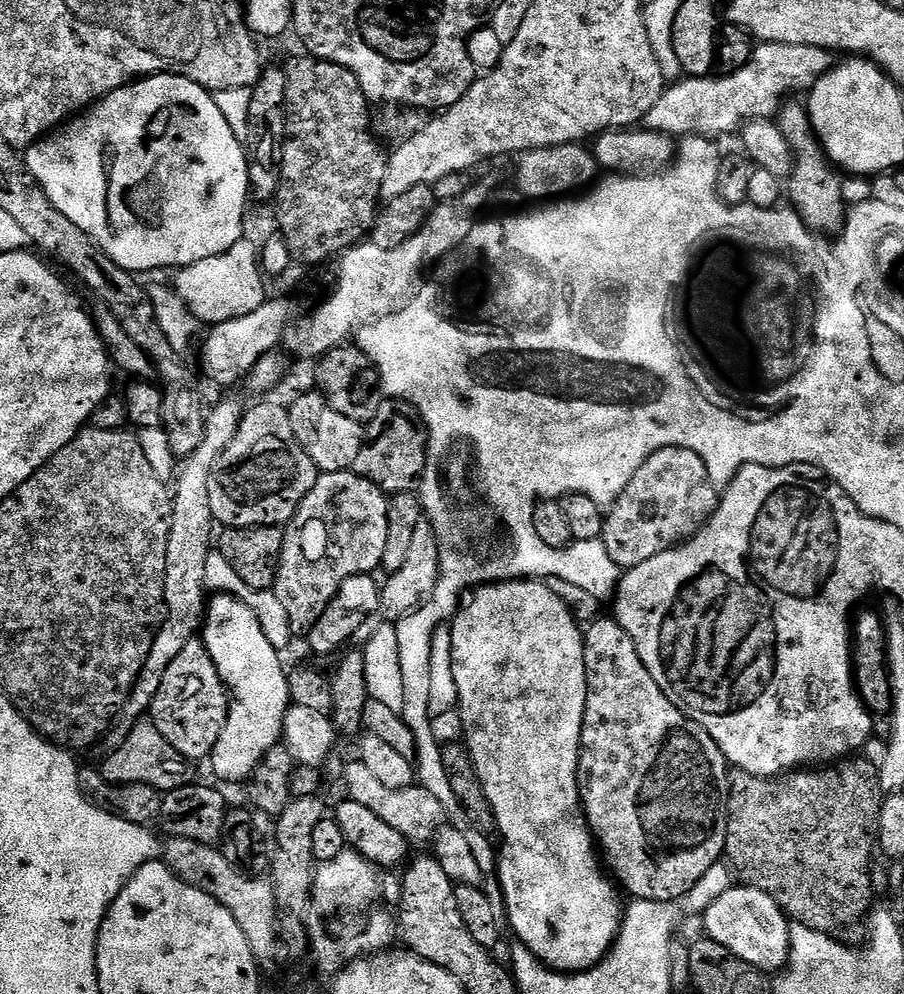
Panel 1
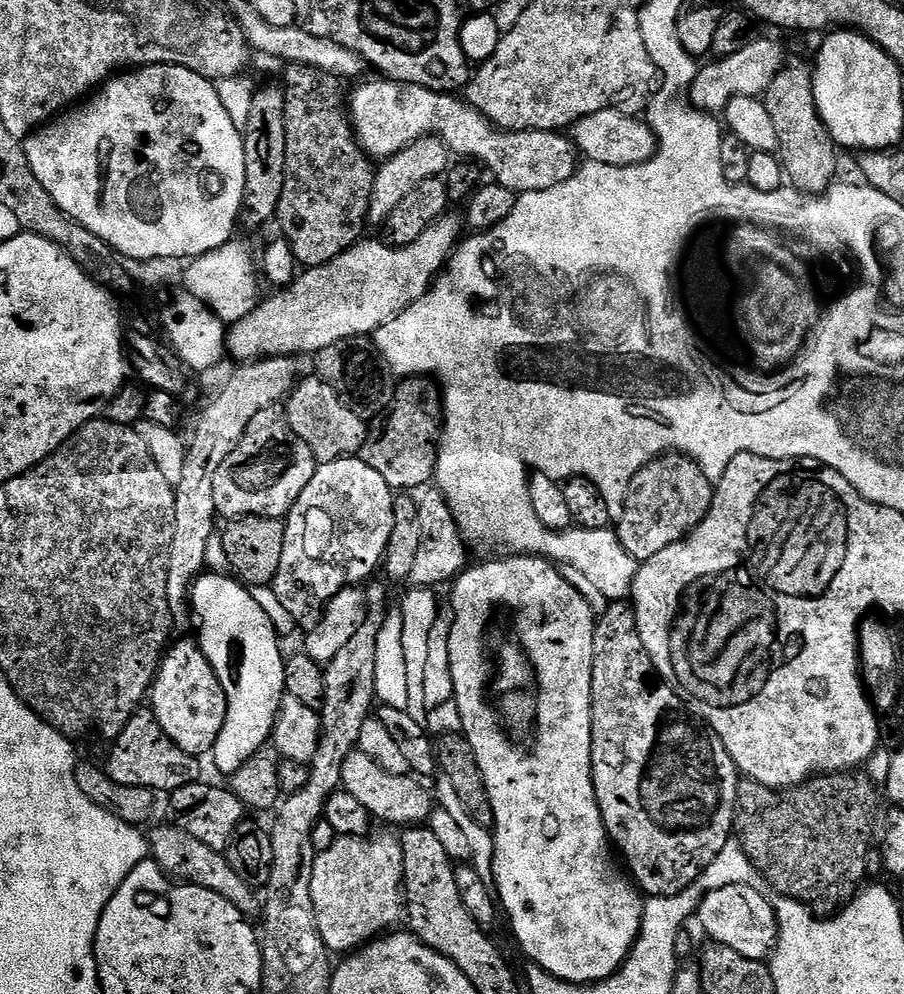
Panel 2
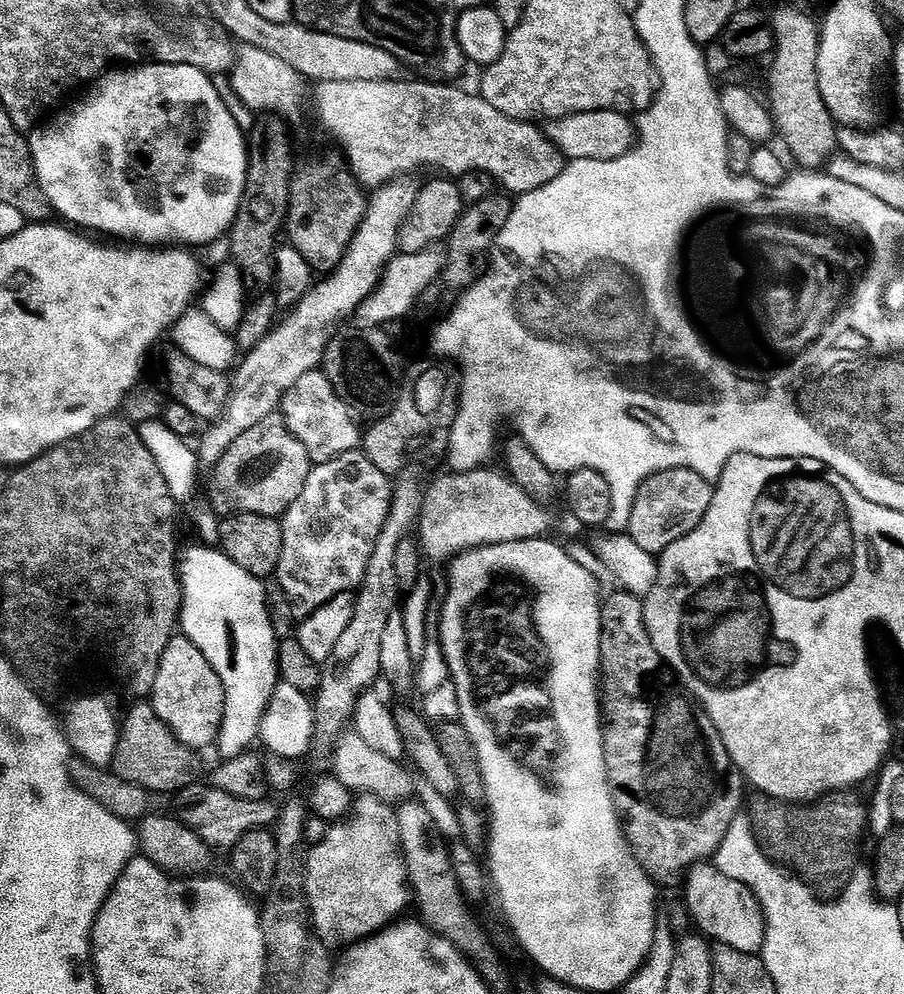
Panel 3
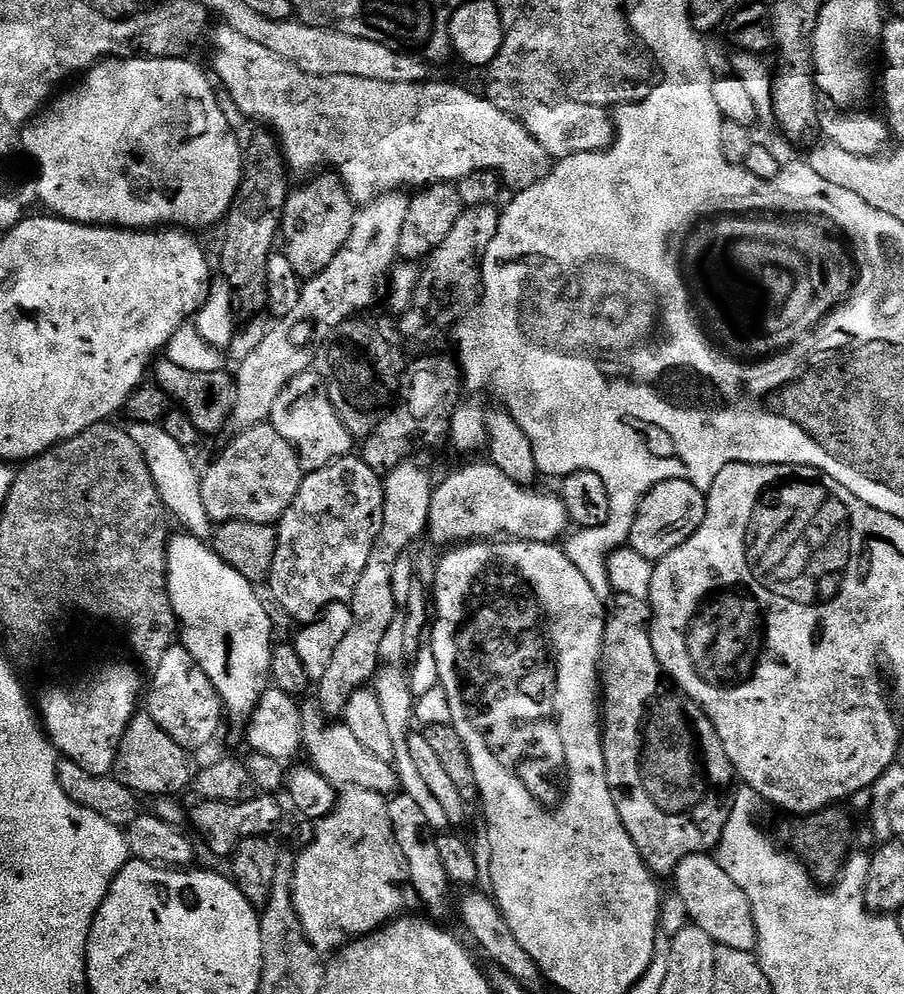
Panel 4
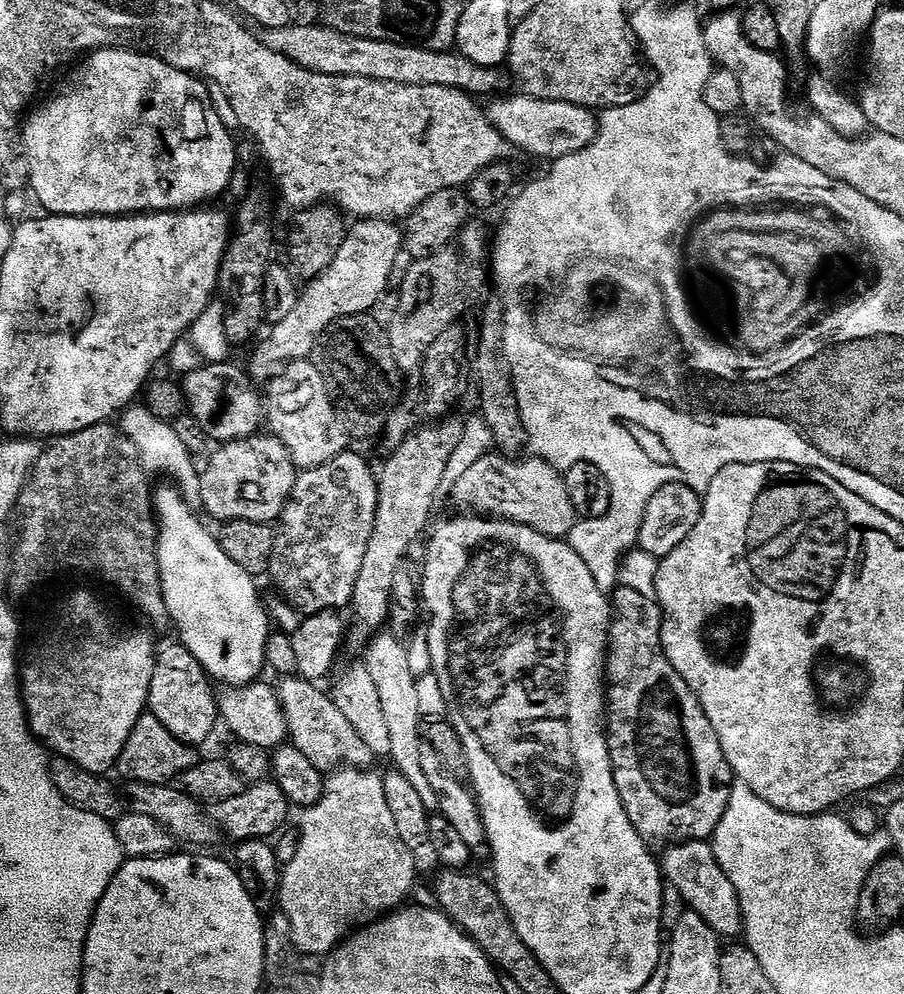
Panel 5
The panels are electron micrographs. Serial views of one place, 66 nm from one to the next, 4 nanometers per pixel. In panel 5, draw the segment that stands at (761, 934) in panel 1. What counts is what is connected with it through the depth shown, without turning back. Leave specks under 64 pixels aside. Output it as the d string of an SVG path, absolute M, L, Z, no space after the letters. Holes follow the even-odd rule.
M702 840L681 841L671 845L666 851L668 852L664 860L662 856L660 864L663 877L678 888L685 905L712 927L717 936L721 938L739 937L736 935L745 931L740 899L734 882L726 878L724 868L716 861L711 843Z

